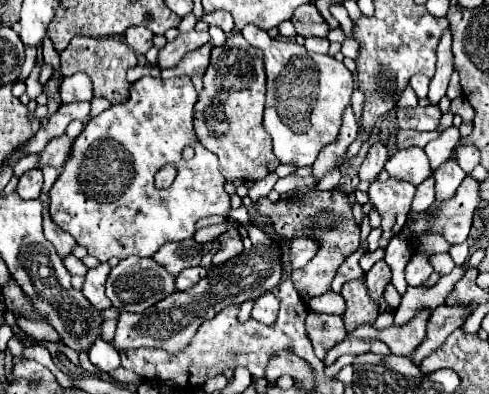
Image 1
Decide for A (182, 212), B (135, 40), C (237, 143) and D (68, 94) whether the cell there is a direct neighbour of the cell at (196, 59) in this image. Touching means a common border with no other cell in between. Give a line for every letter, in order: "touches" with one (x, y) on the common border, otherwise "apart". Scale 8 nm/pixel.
A: touches (174, 77)
B: apart
C: touches (209, 61)
D: apart

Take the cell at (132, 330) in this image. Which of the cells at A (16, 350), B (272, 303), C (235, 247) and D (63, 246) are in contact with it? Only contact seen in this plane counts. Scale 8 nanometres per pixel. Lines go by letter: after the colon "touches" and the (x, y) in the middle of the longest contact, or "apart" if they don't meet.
A: apart
B: touches (263, 294)
C: touches (229, 260)
D: apart

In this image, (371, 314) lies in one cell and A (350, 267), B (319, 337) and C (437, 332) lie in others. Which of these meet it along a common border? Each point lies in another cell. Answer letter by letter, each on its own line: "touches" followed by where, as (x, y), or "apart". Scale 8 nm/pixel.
A: touches (350, 281)
B: touches (343, 325)
C: apart

